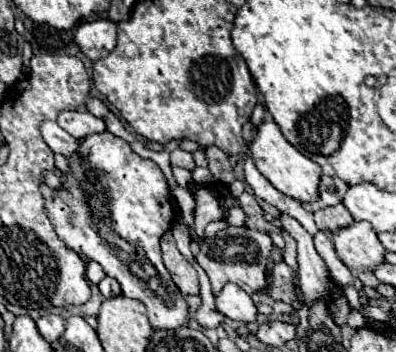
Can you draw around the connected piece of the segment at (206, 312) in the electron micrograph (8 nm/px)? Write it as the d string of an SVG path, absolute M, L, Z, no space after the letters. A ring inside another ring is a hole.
M199 269L199 281L201 281L201 307L197 309L195 313L195 319L201 327L207 327L207 329L215 329L223 323L225 315L217 311L215 307L215 301L213 301L213 293L211 293L211 285L209 285L209 277L203 273L203 269Z

